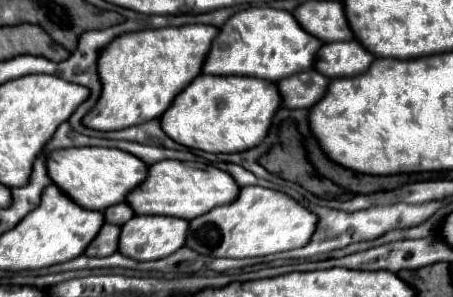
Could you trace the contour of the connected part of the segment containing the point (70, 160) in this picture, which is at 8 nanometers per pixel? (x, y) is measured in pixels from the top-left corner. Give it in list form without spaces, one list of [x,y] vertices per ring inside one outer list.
[[[63,148],[47,158],[47,172],[53,184],[75,204],[87,210],[105,210],[125,200],[125,196],[147,178],[147,164],[137,156],[117,148]]]

